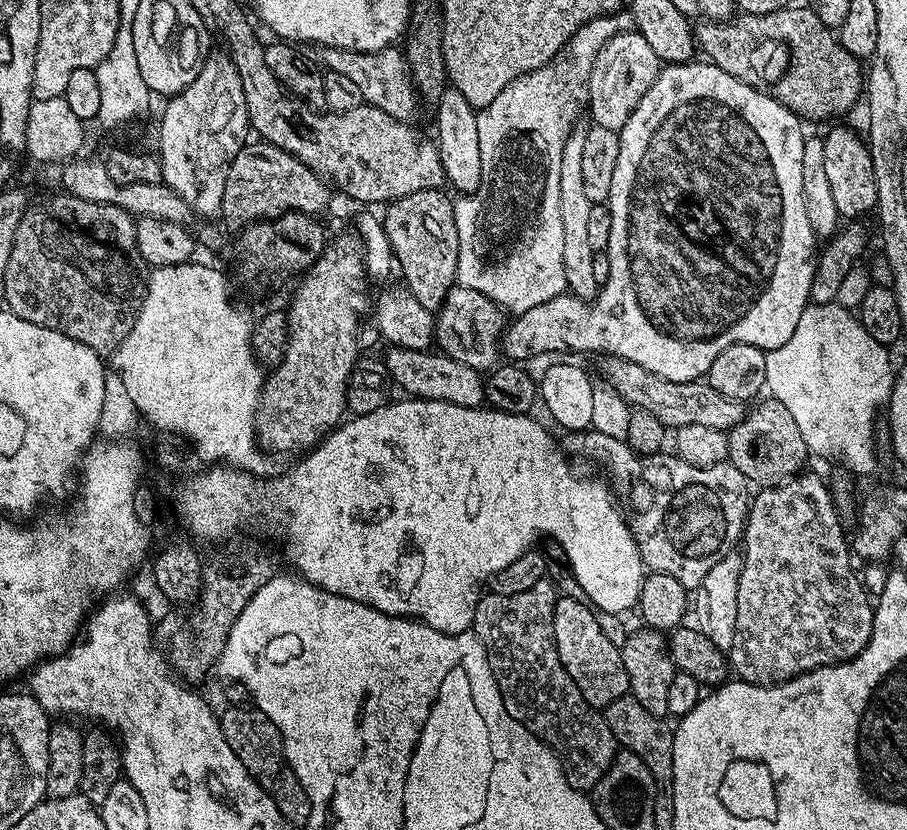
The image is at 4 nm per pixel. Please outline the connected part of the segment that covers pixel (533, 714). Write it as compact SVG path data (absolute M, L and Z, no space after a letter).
M538 587L509 596L489 591L476 603L470 628L484 644L508 717L547 745L563 764L570 786L587 793L612 765L618 745L560 665L550 635L550 596L544 591Z

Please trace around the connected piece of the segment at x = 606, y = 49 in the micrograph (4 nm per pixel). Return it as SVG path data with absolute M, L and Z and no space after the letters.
M620 30L606 41L594 57L586 77L588 112L592 115L592 118L590 118L591 123L606 126L606 130L614 130L615 132L619 132L623 128L624 119L636 108L640 99L644 97L644 91L656 79L656 73L662 67L660 57L654 54L654 50L650 50L650 42L646 42L646 38L638 30L631 31Z

